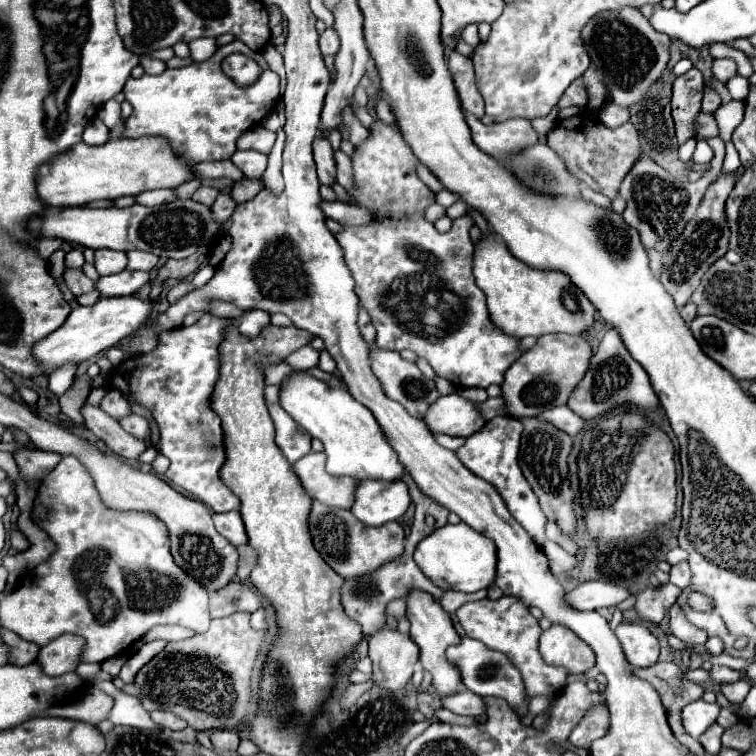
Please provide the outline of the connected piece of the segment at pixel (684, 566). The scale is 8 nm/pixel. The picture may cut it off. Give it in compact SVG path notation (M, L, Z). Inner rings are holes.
M681 561L677 565L671 567L671 583L677 585L677 587L687 587L687 583L691 581L691 571L689 571L689 563L687 561Z

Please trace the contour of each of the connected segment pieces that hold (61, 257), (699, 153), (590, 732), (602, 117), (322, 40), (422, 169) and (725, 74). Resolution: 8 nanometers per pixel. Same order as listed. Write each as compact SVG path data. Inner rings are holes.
M57 249L57 251L51 255L51 259L49 259L49 271L51 271L53 279L57 279L57 283L59 283L59 277L61 277L63 271L65 271L65 253L63 253L61 249Z
M699 139L697 141L697 149L695 149L691 161L695 161L695 163L709 163L711 159L713 159L713 149L707 145L705 139Z
M599 703L587 711L587 715L577 723L569 741L573 747L589 749L591 743L603 737L609 731L609 709L605 703Z
M607 103L601 111L599 111L599 121L607 127L619 127L623 123L629 121L629 109L621 109L617 103Z
M325 29L319 35L319 47L323 55L335 55L339 51L339 37L335 33L335 29Z
M417 163L417 175L419 175L419 179L421 179L433 193L437 193L437 191L443 189L443 185L439 183L439 179L437 179L423 163Z
M715 59L713 61L713 75L721 83L727 83L735 73L737 73L737 67L735 67L733 59Z

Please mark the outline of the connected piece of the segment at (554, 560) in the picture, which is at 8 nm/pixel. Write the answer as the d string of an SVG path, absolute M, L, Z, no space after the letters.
M545 542L543 552L549 560L550 570L559 575L559 573L567 573L575 567L576 559L574 556L566 552L556 543Z

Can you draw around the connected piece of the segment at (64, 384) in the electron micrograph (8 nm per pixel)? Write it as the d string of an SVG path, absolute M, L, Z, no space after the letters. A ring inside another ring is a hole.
M68 362L61 365L61 367L51 375L51 391L53 391L55 395L63 395L63 393L71 387L71 383L73 383L73 379L75 379L76 376L77 368L77 364Z

